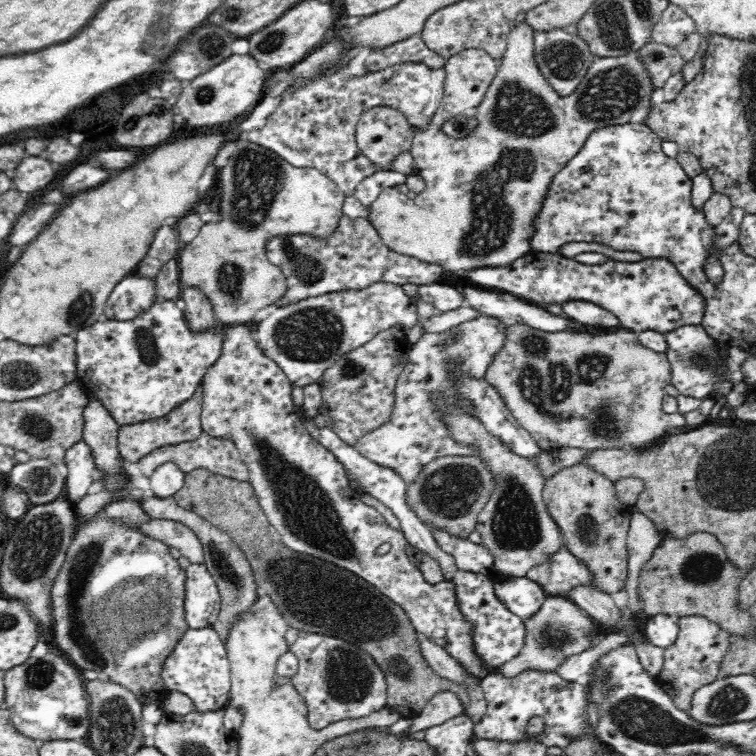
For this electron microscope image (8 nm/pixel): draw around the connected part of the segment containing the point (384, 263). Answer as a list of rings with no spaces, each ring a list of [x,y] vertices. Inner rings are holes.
[[[342,214],[338,220],[337,229],[327,239],[316,239],[313,235],[293,234],[273,236],[266,243],[265,256],[285,274],[288,288],[282,295],[281,302],[288,305],[292,302],[303,301],[304,298],[331,293],[332,291],[362,290],[375,282],[387,282],[397,285],[417,284],[427,285],[441,282],[441,276],[446,271],[442,265],[422,262],[414,257],[398,254],[384,244],[377,230],[367,218],[349,218]]]

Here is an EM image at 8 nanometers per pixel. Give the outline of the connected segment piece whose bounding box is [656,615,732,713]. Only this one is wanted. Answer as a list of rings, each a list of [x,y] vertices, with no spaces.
[[[700,615],[679,617],[679,633],[674,644],[664,649],[664,662],[657,683],[675,703],[678,710],[689,712],[693,694],[704,685],[720,679],[720,667],[728,652],[731,636],[716,622]]]

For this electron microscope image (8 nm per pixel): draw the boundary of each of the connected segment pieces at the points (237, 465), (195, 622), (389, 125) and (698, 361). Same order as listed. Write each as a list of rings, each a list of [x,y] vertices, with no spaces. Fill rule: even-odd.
[[[203,433],[200,438],[191,442],[184,442],[180,445],[167,445],[160,449],[153,450],[146,457],[142,457],[134,466],[136,470],[146,478],[150,478],[152,473],[162,463],[173,462],[180,468],[181,472],[190,473],[198,468],[206,468],[213,474],[221,475],[225,478],[233,479],[234,481],[248,482],[249,473],[247,467],[241,459],[239,450],[233,445],[231,440],[226,438],[213,438],[207,433]]]
[[[191,563],[185,574],[185,620],[190,629],[210,627],[221,607],[216,581],[205,563]]]
[[[386,106],[364,111],[356,129],[359,151],[384,171],[400,152],[411,150],[414,135],[404,114]]]
[[[686,325],[665,333],[668,343],[668,360],[670,361],[671,384],[681,395],[696,399],[706,399],[714,391],[715,382],[731,380],[737,385],[742,382],[742,373],[738,367],[731,367],[725,345],[715,346],[714,339],[700,325]]]

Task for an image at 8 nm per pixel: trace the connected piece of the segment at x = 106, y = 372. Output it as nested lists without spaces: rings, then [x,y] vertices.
[[[168,299],[157,300],[147,311],[144,311],[133,319],[125,319],[124,321],[120,321],[119,319],[107,319],[106,321],[95,322],[79,330],[74,334],[74,337],[76,339],[77,352],[76,370],[78,371],[75,379],[76,384],[80,385],[82,390],[86,390],[86,394],[89,393],[89,391],[94,391],[94,394],[98,396],[99,400],[102,400],[103,406],[107,408],[119,427],[128,426],[128,424],[132,423],[148,422],[150,419],[164,418],[170,411],[176,410],[181,403],[192,398],[194,391],[203,382],[208,367],[211,367],[213,363],[220,358],[222,343],[224,342],[223,329],[220,327],[216,328],[213,332],[193,332],[189,328],[189,323],[186,321],[185,312],[182,309],[181,303],[169,301]]]

